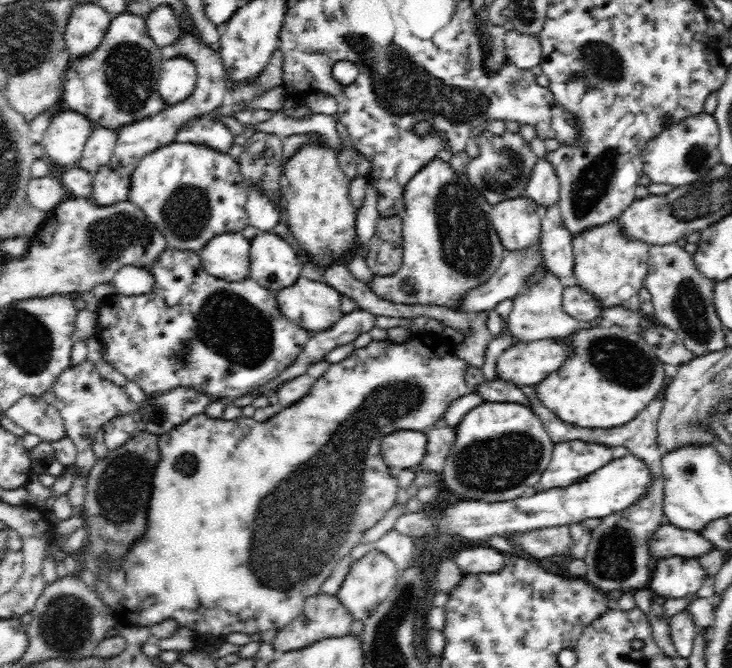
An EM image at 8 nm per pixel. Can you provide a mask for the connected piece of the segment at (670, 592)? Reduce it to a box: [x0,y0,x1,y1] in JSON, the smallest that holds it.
[648,556,707,599]

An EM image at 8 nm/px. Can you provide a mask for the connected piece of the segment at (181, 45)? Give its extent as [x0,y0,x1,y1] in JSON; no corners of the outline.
[89,31,229,206]

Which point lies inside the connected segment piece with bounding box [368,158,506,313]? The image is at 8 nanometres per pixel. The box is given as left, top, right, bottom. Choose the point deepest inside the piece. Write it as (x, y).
(450, 246)

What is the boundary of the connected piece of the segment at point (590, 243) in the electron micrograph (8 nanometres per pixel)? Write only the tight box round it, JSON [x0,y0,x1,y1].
[572,220,663,338]

